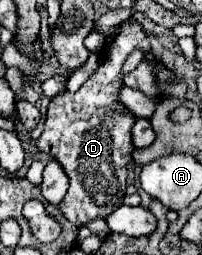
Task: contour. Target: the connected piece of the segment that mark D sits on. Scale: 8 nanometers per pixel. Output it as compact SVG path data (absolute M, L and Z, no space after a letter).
M139 22L125 24L123 30L107 42L101 54L101 66L77 92L63 92L51 98L45 130L35 142L41 152L47 152L63 166L71 180L69 192L59 208L63 216L77 228L97 218L105 220L123 204L125 198L127 164L131 162L133 152L131 128L135 124L135 116L127 112L123 104L119 104L119 88L123 86L119 72L135 48L141 48L145 54L151 52L149 40Z

